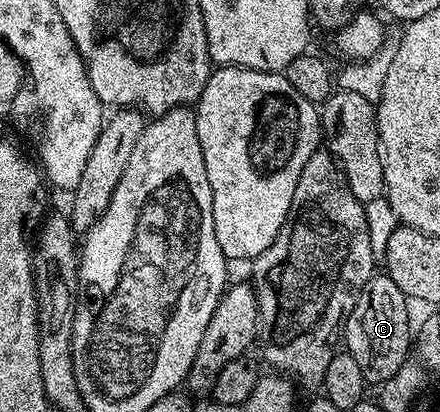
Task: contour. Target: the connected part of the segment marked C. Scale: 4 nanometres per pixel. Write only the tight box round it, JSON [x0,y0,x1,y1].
[344,275,412,387]

